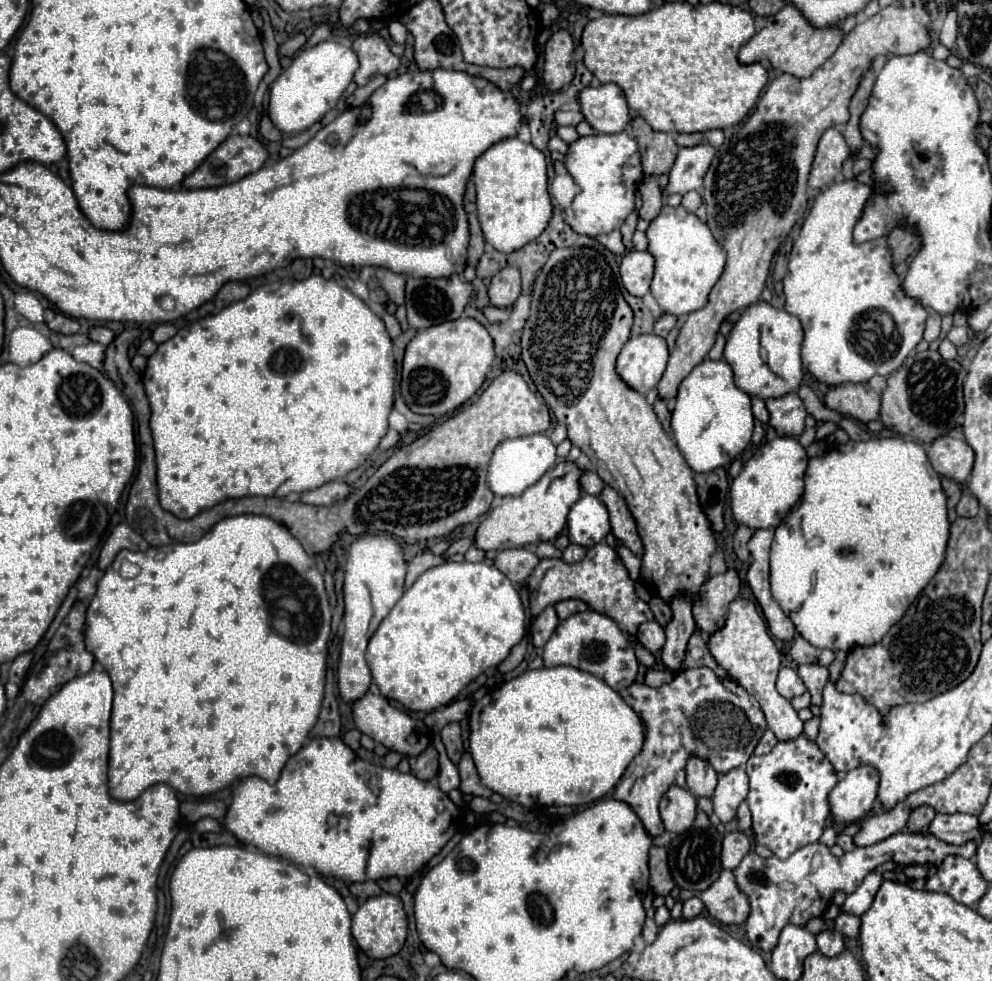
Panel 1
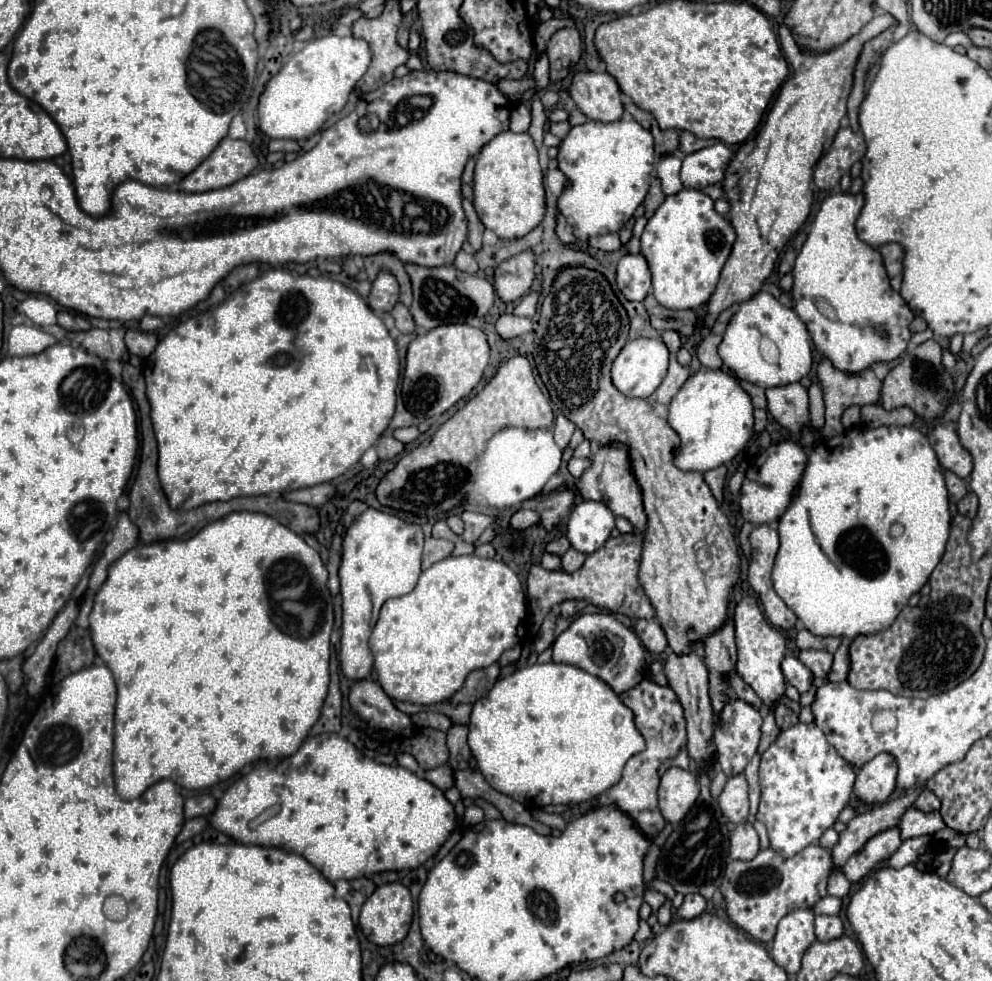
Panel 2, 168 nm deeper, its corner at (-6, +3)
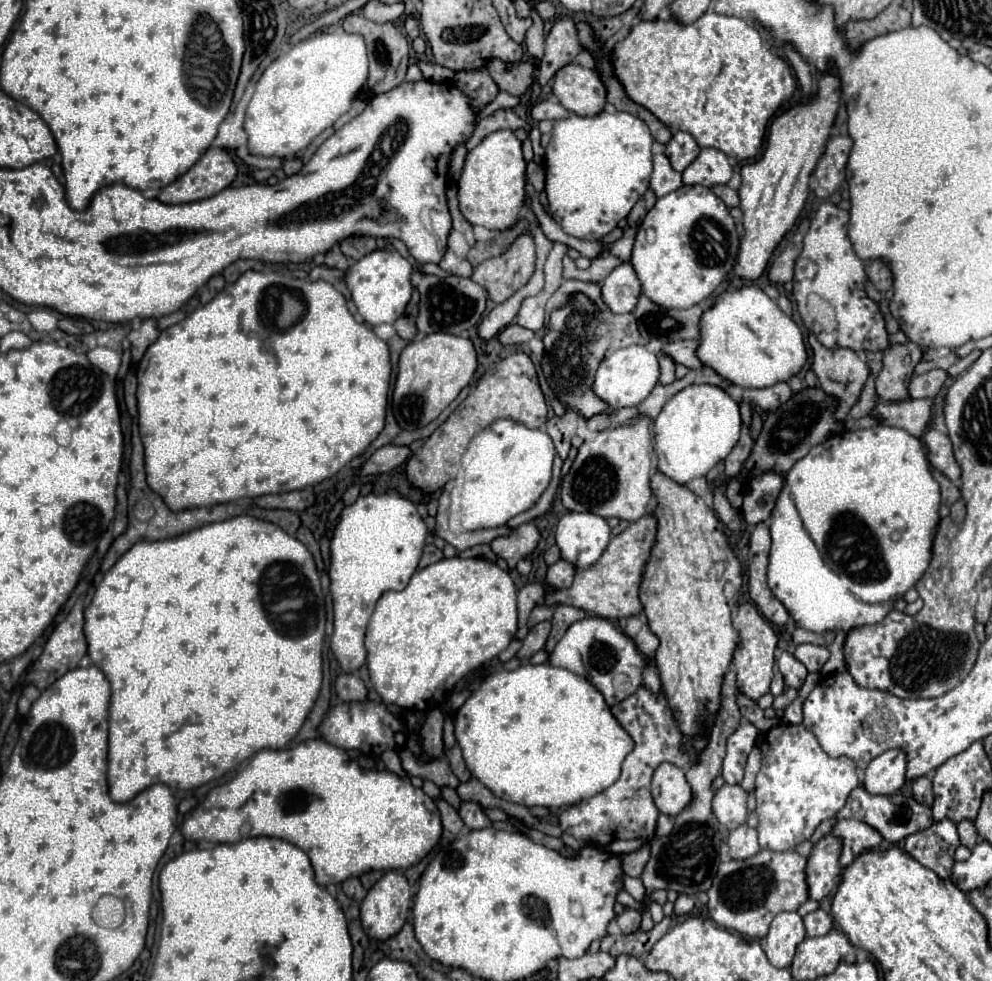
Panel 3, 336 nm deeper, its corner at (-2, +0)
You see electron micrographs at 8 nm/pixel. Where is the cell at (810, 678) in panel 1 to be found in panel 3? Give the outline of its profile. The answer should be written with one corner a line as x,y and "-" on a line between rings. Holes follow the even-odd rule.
802,643
794,651
794,657
802,661
808,671
820,671
822,665
828,661
828,655
830,655
828,647
812,645
812,643

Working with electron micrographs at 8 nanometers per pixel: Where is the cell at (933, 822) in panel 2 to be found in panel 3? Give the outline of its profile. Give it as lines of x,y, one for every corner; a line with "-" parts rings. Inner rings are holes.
862,785
856,787
856,789
850,793
846,807
840,809
836,817
838,817
838,819
850,819
850,817
854,817
854,819
860,819
860,821
868,823
868,825
870,825
872,829
876,829
876,831
882,835
882,839
884,839
886,843
890,843
890,845
900,843
900,841
906,839
910,833
918,833
918,831
922,831
922,829
928,829
928,827
934,823
934,821
932,821
932,815
928,813
928,807
922,805
922,803
918,803
912,795
904,795
904,793
900,793
900,791
898,791
898,793
892,793
892,795
870,795
-
852,799
858,799
858,801
860,801
860,813
852,813
852,809
850,809
850,801
852,801

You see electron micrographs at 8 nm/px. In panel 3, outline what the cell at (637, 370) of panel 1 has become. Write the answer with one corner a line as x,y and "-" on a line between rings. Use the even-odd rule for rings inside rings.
630,345
618,351
608,353
596,375
594,375
594,383
592,383
592,391
596,397
600,397
610,409
620,409
620,407
634,407
638,403
642,403
650,391
654,389
654,385
658,383
658,359
654,353
650,353
646,347
642,345

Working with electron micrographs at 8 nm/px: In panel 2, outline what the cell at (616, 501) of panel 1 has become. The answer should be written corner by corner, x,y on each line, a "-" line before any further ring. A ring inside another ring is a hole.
608,444
604,448
600,448
592,460
592,466
576,482
576,488
586,500
606,502
606,506
614,512
614,516
622,516
622,518
630,520
638,532
646,530
646,514
642,508
642,494
640,494
640,488
636,484
636,478
630,472
628,454
626,454
624,446

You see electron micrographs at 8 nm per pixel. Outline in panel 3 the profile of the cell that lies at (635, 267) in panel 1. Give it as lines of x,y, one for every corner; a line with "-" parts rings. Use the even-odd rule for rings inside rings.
630,263
616,267
602,285
602,299
612,313
634,311
640,295
640,281

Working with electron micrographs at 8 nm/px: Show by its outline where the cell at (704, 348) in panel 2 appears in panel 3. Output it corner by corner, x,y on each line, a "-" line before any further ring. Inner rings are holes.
672,341
662,347
662,353
666,353
676,363
682,363
688,369
702,369
704,365
698,361
694,353
696,347
698,347
698,341

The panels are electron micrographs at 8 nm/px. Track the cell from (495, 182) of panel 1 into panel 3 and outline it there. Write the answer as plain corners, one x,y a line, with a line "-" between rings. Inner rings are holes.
510,129
494,131
466,155
464,169
458,179
460,211
472,225
482,225
486,229
498,231
510,229
510,225
518,221
518,213
524,205
524,187
526,161
522,157
522,143

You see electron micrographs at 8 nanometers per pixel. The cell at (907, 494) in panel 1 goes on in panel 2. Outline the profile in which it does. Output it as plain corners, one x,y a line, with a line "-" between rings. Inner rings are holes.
910,426
852,428
816,446
808,454
800,488
794,492
792,501
778,526
780,550
776,554
772,582
776,594
792,612
796,612
796,618
812,634
822,638
836,636
854,640
856,636
878,634
890,628
910,596
920,592
928,582
946,550
952,516
948,510
944,474
928,438
-
854,528
862,528
862,548
858,548
858,562
846,562
838,554
838,544
842,536
-
864,530
868,530
876,546
864,546
-
820,542
830,542
830,550
824,552
824,548
818,546

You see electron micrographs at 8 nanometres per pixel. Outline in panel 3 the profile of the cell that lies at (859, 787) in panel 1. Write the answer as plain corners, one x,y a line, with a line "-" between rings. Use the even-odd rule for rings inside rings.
888,749
870,761
864,787
874,795
890,795
906,783
908,755
904,749

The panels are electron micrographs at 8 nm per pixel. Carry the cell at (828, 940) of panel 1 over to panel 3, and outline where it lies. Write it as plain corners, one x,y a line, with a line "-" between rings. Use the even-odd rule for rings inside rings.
816,909
812,913
808,913
804,917
804,927
806,927
806,935
808,937
818,937
818,935
826,935
830,929
832,929
832,917
822,911
822,909

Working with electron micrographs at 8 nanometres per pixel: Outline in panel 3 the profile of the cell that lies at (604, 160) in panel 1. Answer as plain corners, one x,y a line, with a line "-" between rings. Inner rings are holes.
602,111
592,117
568,115
572,119
556,119
552,127
552,137
546,147
546,197
548,197
548,211
552,213
554,221
572,237
598,241
602,235
610,233
620,219
624,219
634,203
644,195
648,189
650,173
652,173
652,135
648,125
626,113
616,111
608,113

